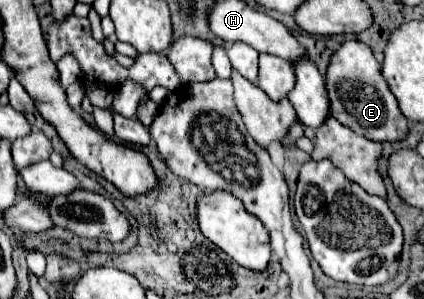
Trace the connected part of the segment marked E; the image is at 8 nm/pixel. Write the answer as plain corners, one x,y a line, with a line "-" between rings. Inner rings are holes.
349,40
343,42
339,50
333,52
325,86
331,102
331,116
335,116
343,126
351,128
359,136
375,142
393,142
407,136
407,118
399,112
397,100
391,94
387,82
381,76
379,62
373,58
371,48
365,42

